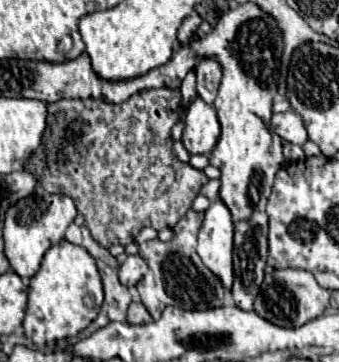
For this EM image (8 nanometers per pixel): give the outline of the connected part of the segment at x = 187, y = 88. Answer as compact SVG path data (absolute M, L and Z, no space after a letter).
M195 69L187 73L187 77L183 79L179 91L181 91L181 97L183 97L183 105L189 105L191 103L191 97L197 97L197 89L195 89Z

